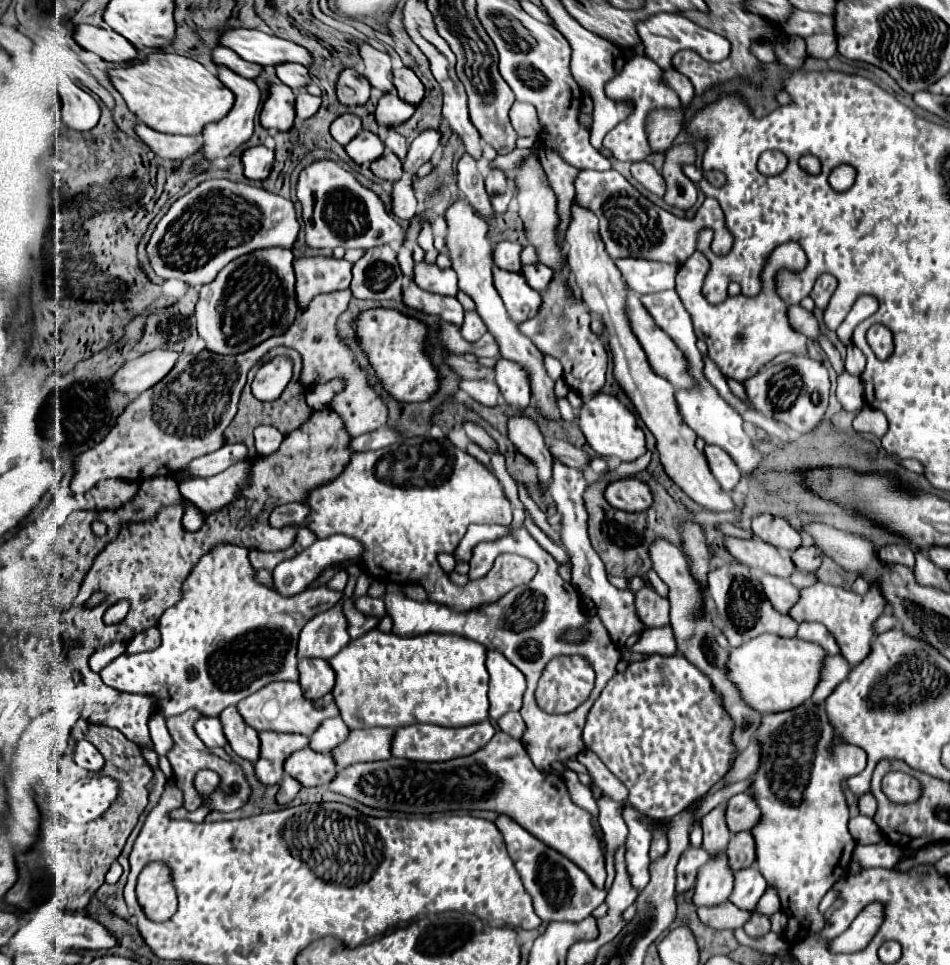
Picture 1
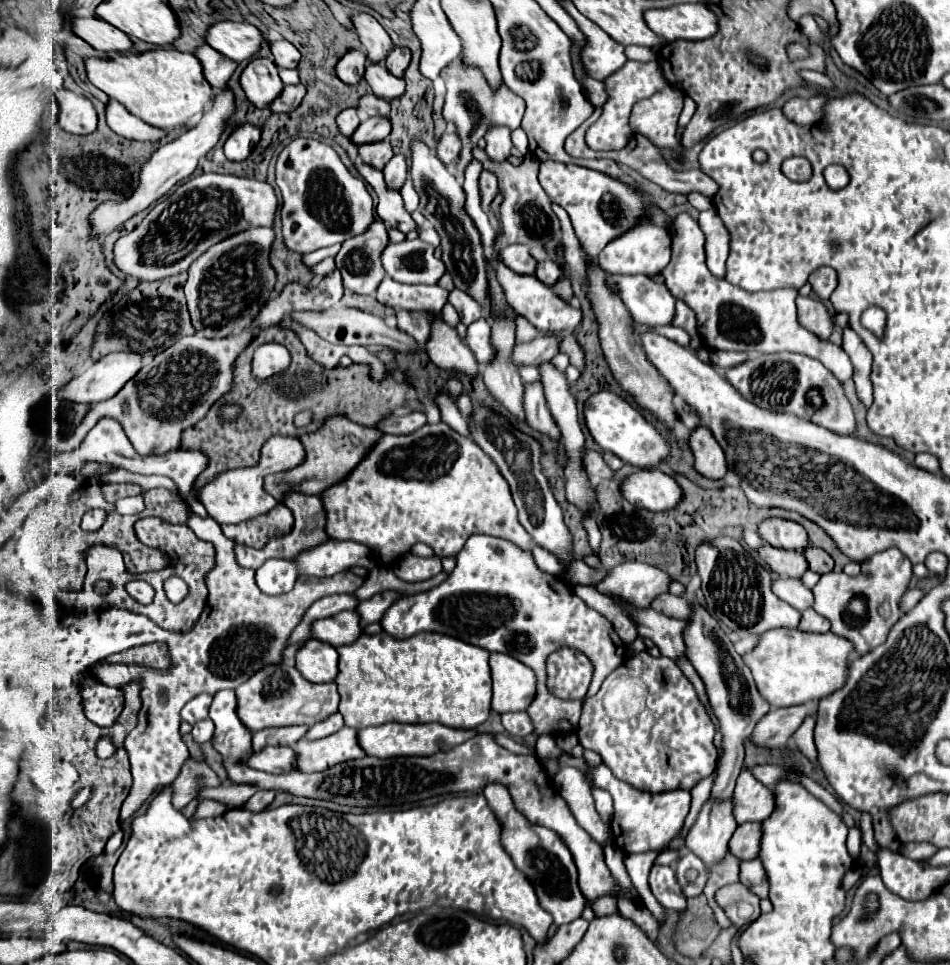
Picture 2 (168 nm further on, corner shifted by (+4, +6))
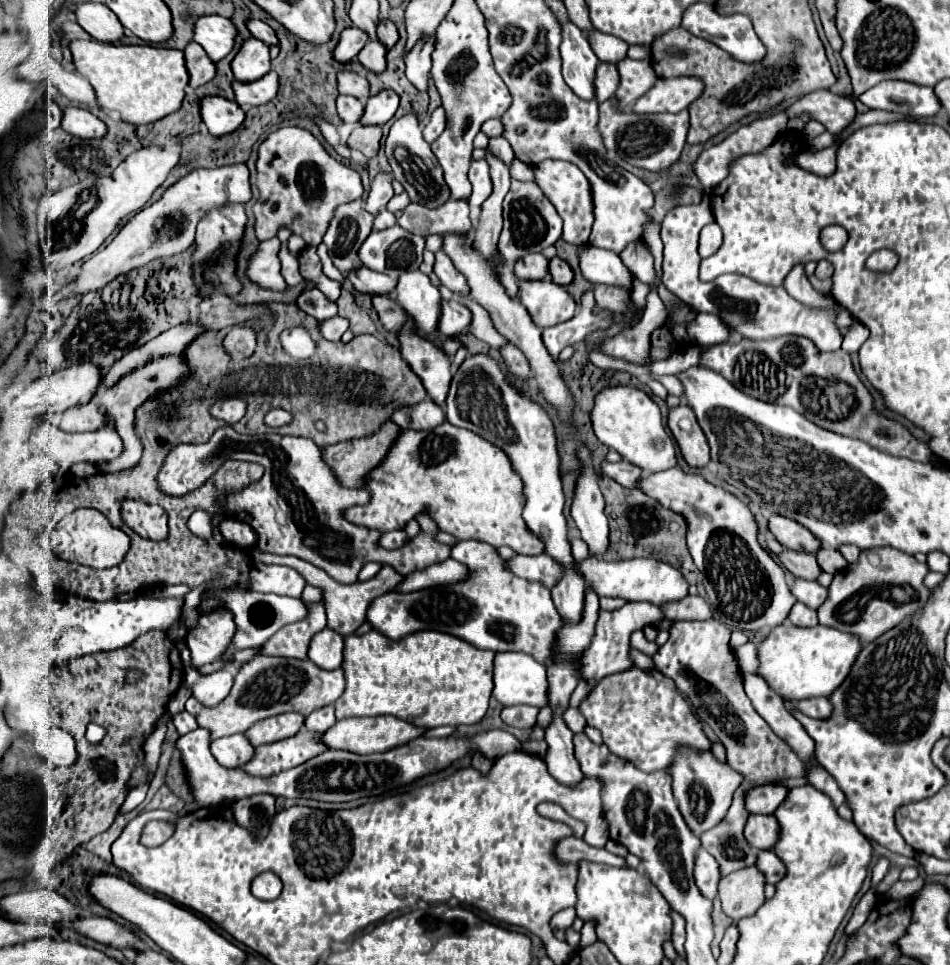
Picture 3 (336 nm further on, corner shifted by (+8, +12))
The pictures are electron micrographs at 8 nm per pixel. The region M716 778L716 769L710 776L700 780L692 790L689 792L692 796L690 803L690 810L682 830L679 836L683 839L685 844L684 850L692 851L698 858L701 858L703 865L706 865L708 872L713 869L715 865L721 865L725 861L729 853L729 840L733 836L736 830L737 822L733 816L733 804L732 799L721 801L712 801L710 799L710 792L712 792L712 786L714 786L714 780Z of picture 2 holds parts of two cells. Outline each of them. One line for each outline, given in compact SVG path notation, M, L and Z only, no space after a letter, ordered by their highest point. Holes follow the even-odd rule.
M716 769L710 776L707 776L706 778L703 778L703 780L700 780L692 790L689 792L692 796L692 800L690 803L690 810L688 812L688 815L686 815L686 819L684 821L684 825L682 826L682 830L679 833L679 836L682 839L685 839L686 836L688 836L689 830L692 828L694 823L696 822L699 812L701 811L702 806L704 806L704 803L708 799L710 799L710 792L712 792L712 786L714 786L714 780L716 778Z
M708 799L698 818L683 839L684 850L692 851L701 858L708 872L715 865L721 865L729 853L729 840L736 830L732 799L712 801Z

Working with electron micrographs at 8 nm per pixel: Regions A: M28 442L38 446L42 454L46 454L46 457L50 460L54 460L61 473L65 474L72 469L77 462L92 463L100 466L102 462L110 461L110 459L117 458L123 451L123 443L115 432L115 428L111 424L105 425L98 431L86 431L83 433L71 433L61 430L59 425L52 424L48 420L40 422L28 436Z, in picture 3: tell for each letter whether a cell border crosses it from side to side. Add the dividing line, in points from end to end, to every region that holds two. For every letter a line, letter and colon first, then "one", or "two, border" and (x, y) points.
A: one

